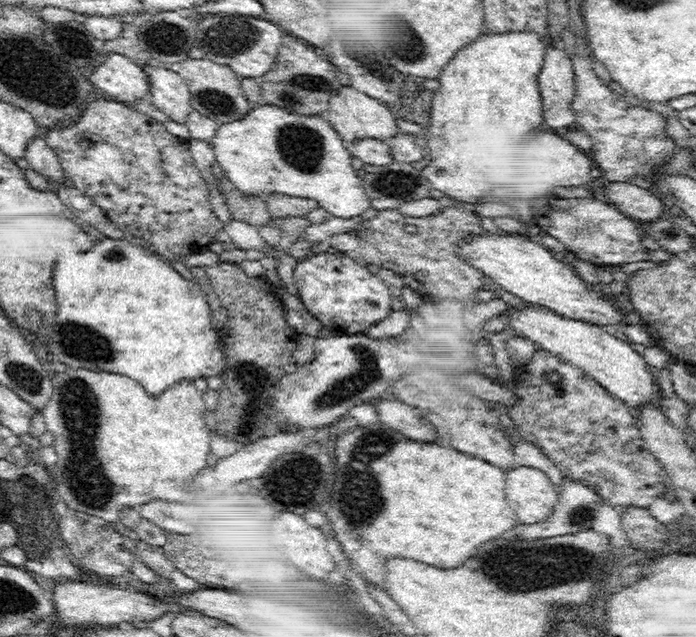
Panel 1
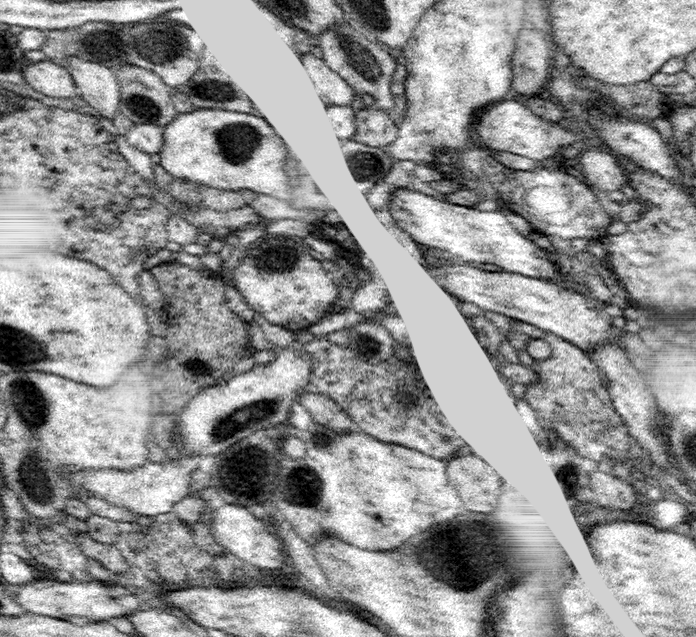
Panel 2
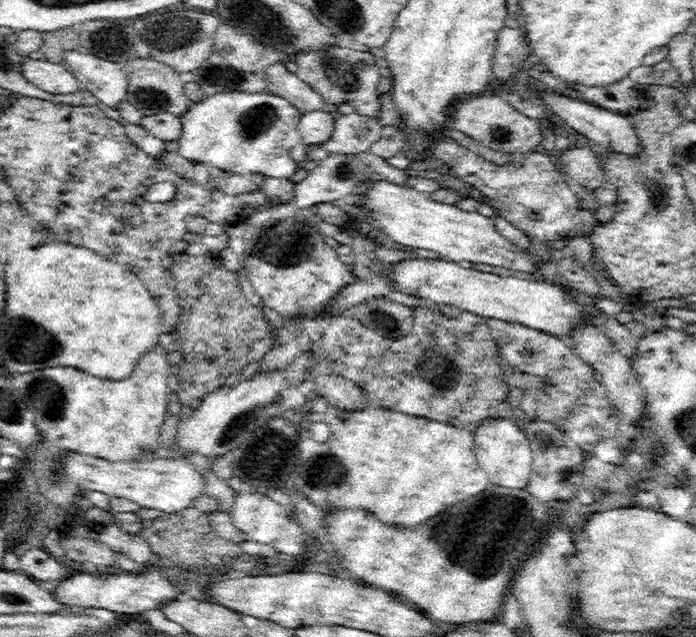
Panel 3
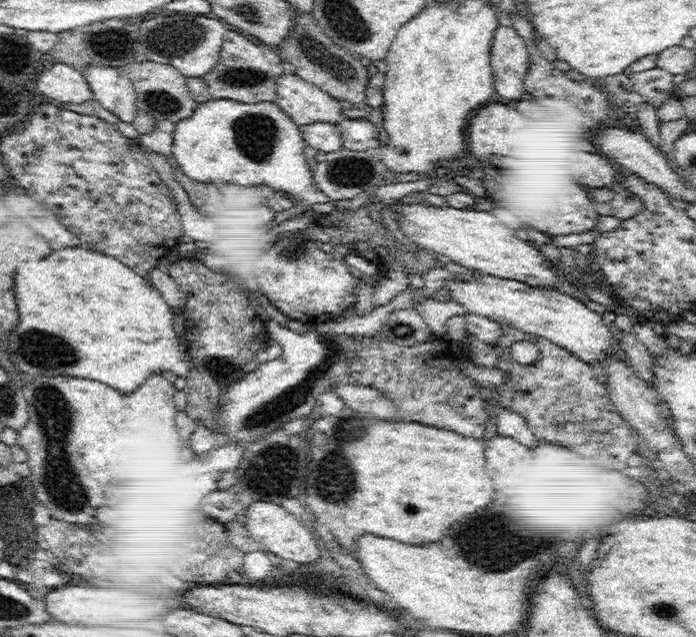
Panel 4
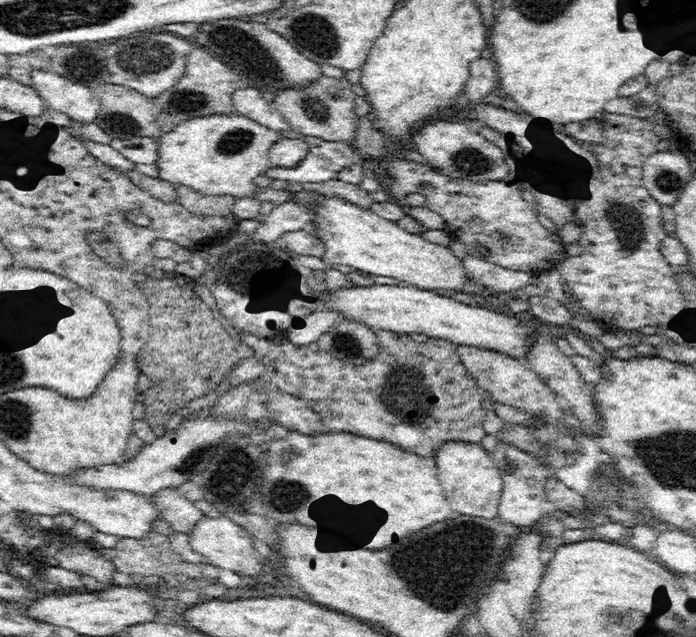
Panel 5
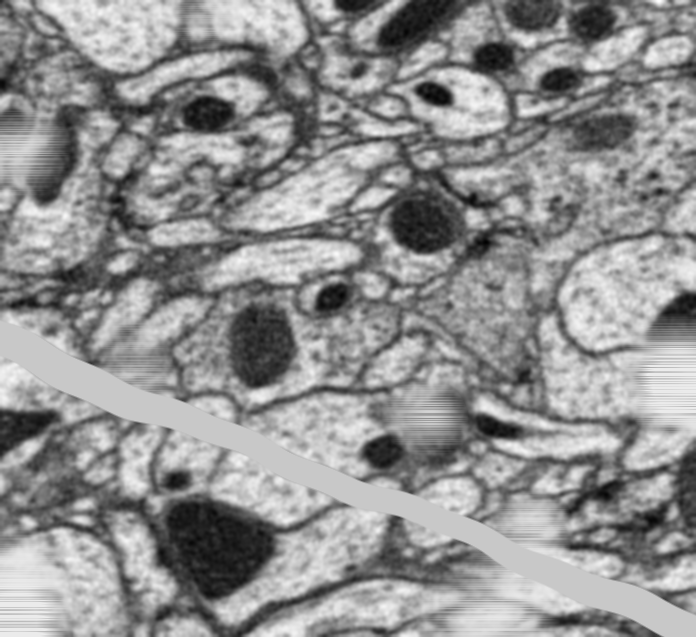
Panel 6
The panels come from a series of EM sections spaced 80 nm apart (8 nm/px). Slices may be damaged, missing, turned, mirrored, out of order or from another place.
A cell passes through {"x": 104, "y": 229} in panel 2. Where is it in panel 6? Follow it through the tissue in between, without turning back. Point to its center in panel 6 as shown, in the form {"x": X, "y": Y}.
{"x": 618, "y": 166}

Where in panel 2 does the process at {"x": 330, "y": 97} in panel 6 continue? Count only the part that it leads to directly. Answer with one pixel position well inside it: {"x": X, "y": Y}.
{"x": 373, "y": 127}

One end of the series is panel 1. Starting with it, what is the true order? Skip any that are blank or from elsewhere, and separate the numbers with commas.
1, 4, 2, 3, 5, 6

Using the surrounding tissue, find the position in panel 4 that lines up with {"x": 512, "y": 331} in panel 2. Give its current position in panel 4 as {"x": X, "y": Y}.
{"x": 497, "y": 336}

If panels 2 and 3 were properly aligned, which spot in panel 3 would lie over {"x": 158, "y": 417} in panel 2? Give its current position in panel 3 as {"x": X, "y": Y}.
{"x": 179, "y": 414}

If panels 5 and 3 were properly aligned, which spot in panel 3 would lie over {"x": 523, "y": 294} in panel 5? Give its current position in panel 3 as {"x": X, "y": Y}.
{"x": 552, "y": 262}

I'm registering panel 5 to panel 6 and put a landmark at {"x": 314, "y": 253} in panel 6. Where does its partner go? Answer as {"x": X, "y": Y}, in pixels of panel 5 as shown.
{"x": 359, "y": 298}

